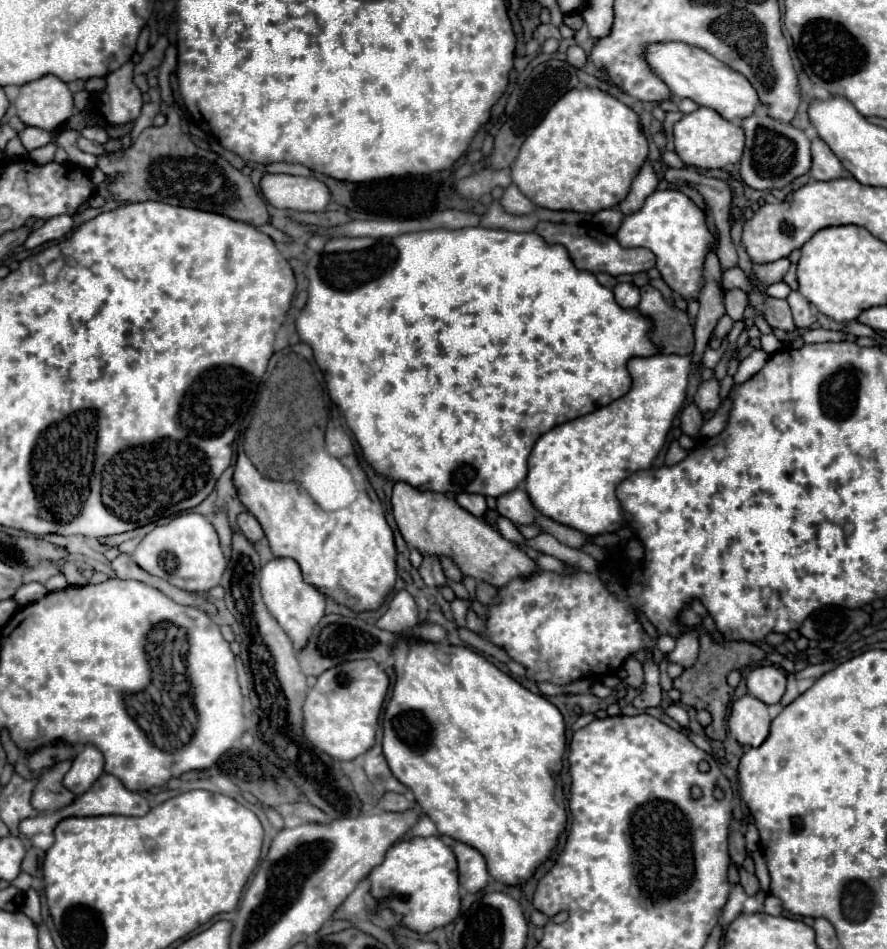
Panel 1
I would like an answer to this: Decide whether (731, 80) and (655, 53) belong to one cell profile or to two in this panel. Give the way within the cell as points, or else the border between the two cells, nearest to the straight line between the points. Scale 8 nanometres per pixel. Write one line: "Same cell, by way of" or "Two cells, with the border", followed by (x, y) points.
Same cell, by way of (693, 69)

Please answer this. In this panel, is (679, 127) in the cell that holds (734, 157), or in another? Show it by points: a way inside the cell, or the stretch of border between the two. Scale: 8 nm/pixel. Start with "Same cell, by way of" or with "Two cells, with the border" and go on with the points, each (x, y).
Same cell, by way of (710, 130)

